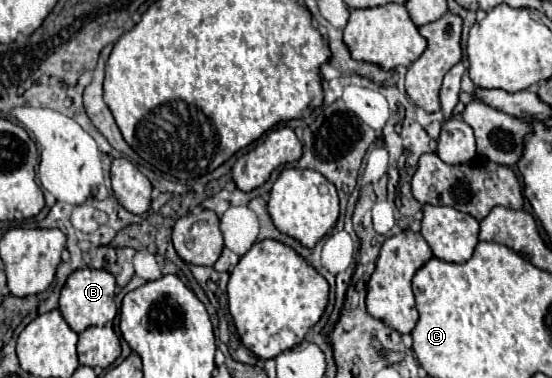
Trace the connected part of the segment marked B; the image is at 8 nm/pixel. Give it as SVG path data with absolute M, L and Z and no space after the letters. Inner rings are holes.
M77 269L69 275L59 297L59 311L67 325L81 333L91 325L111 325L117 315L115 305L115 277L103 269Z

